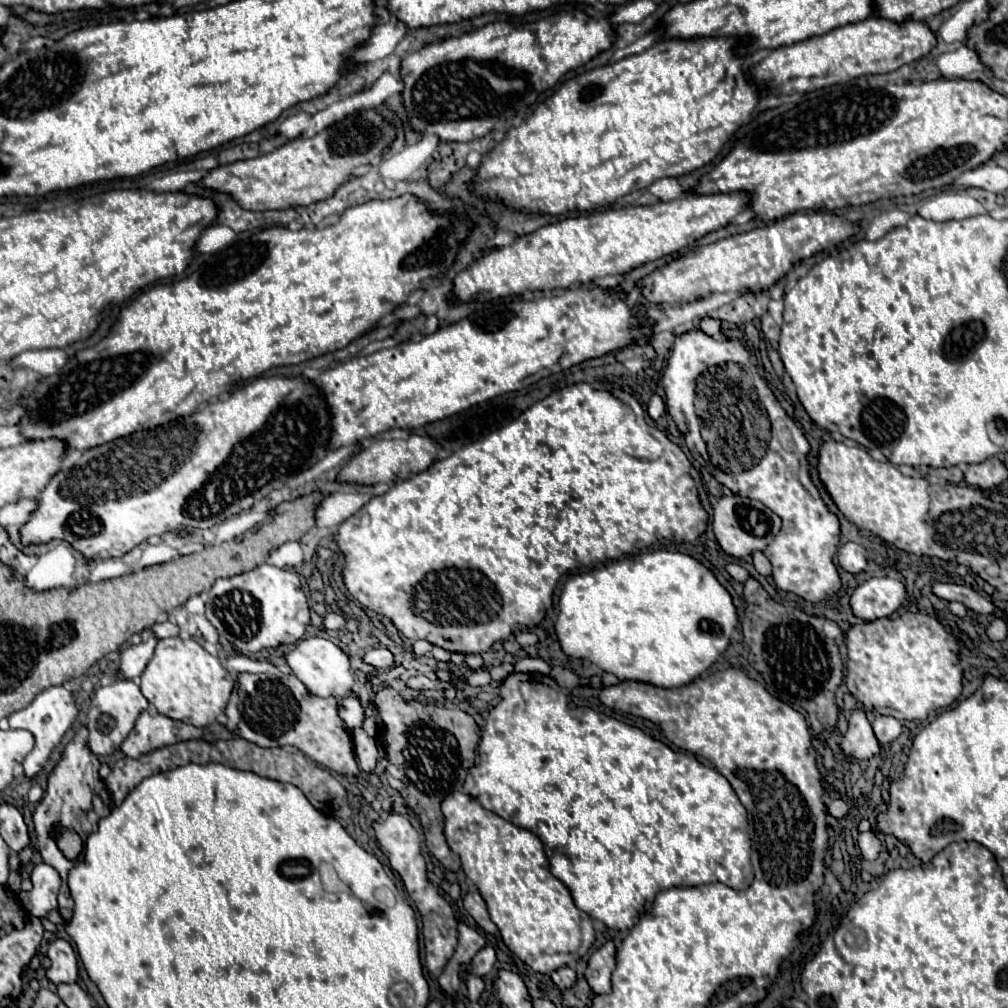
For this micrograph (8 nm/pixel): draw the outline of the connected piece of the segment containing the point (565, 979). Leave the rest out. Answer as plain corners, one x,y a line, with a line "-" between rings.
561,967
561,969
555,969
551,973
551,981
555,983
557,989
569,989
575,985
575,971
571,967

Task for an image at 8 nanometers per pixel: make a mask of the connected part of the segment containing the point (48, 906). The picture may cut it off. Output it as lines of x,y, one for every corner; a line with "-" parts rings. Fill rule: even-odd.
39,863
33,867
31,873
33,889
29,895
21,895
23,907
35,915
35,917
45,917
51,909
57,909
57,895
59,895
59,873
47,863

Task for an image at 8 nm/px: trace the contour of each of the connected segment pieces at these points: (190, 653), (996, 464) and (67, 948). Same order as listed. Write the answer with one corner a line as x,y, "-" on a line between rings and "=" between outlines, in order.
179,635
161,639
155,647
153,659
147,663
141,675
141,691
147,701
161,715
171,719
191,723
195,727
211,725
223,713
235,685
221,661
210,650
216,646
205,639
181,639
=
987,459
979,465
965,467
965,481
977,489
995,489
1007,481
1007,469
997,459
=
55,939
49,945
47,957
51,959
51,967
47,969
47,977
59,983
75,983
77,981
77,957
71,945
65,939

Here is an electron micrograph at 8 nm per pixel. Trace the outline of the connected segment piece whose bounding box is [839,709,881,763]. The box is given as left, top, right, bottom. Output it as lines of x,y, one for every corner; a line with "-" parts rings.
855,709
851,713
849,729
841,737
839,747
851,763
859,763
863,759
869,759
869,755
877,755
881,751
875,735
873,735
873,729
871,729
863,711

